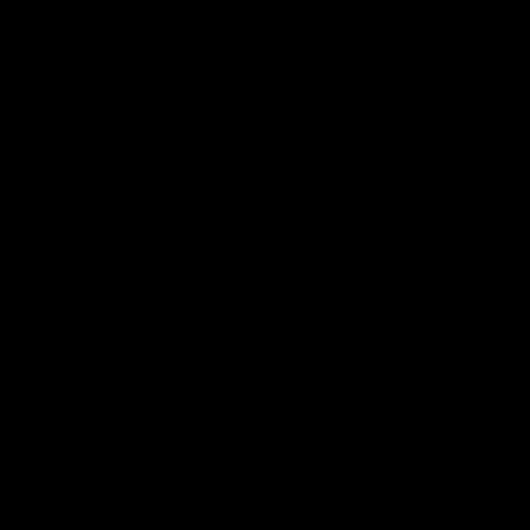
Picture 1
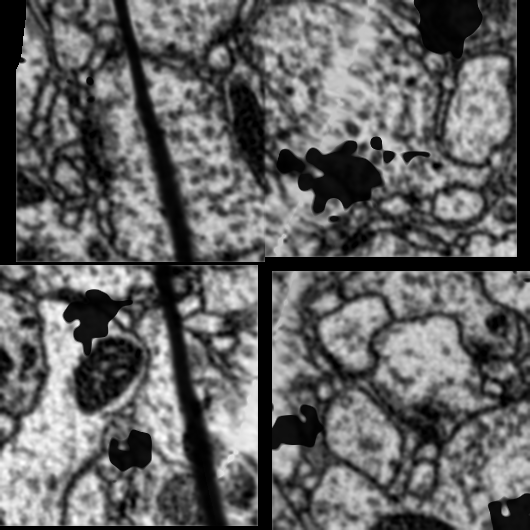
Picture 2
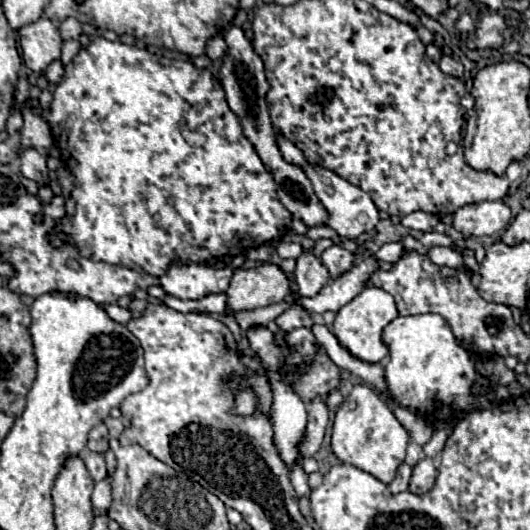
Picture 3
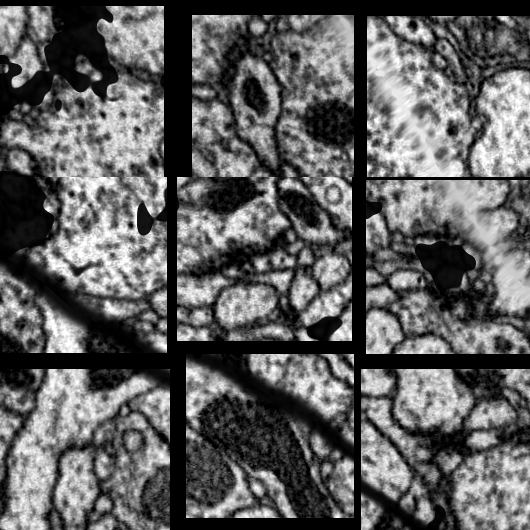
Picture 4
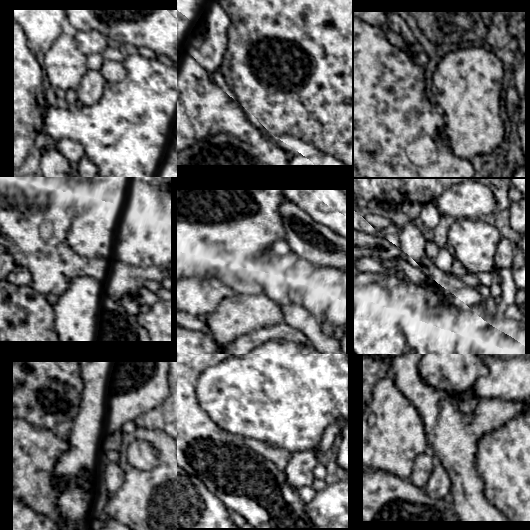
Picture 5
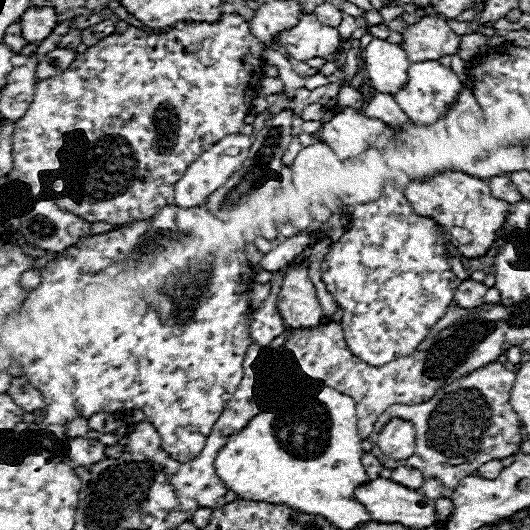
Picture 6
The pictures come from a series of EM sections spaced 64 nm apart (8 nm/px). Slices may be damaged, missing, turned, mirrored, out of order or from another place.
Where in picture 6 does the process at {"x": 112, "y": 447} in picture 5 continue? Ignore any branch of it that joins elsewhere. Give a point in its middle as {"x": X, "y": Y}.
{"x": 373, "y": 466}

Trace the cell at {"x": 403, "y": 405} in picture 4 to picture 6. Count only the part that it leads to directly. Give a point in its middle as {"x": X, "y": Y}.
{"x": 349, "y": 131}

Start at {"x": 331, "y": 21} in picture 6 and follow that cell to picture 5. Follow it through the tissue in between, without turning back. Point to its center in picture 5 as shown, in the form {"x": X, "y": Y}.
{"x": 504, "y": 255}

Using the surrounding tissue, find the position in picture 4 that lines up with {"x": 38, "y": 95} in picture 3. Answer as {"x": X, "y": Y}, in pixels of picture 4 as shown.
{"x": 19, "y": 123}

